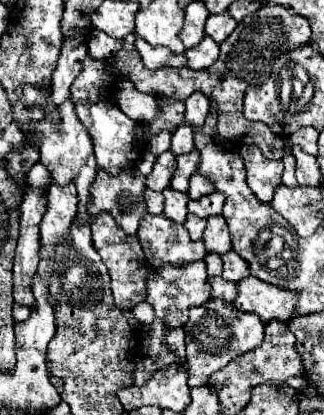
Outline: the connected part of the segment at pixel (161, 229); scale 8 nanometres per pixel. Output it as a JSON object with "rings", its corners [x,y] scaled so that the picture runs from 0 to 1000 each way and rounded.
{"rings":[[[451,516],[432,530],[426,578],[451,612],[451,627],[469,641],[494,636],[543,636],[568,641],[636,617],[630,583],[586,578],[580,554],[562,540],[543,540],[506,520]]]}

